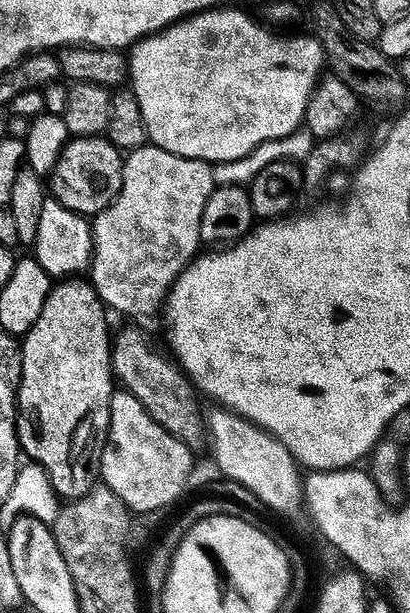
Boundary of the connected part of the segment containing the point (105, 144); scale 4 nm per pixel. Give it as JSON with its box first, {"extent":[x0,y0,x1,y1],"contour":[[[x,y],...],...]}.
{"extent":[47,136,126,219],"contour":[[[108,136],[73,137],[65,144],[58,162],[47,178],[52,200],[75,211],[86,219],[97,218],[115,203],[123,187],[126,158],[116,149]]]}

